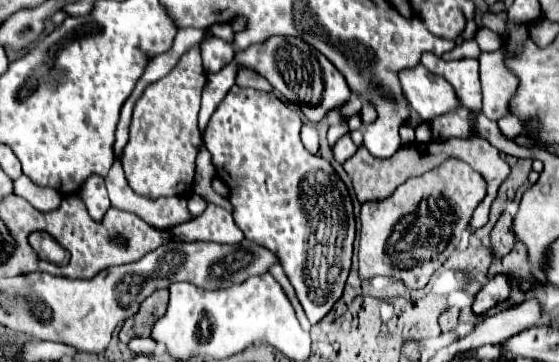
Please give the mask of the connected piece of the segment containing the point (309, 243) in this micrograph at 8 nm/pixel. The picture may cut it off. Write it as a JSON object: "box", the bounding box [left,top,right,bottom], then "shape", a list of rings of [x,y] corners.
{"box":[203,84,355,324],"shape":[[[235,84],[207,122],[203,140],[205,148],[213,156],[217,176],[229,188],[229,200],[235,206],[233,218],[237,226],[243,230],[245,238],[267,246],[279,256],[307,318],[311,324],[317,324],[343,294],[353,258],[355,216],[349,192],[337,178],[333,166],[321,156],[305,150],[299,136],[301,126],[301,116],[289,102],[279,100],[275,94],[239,88]]]}

